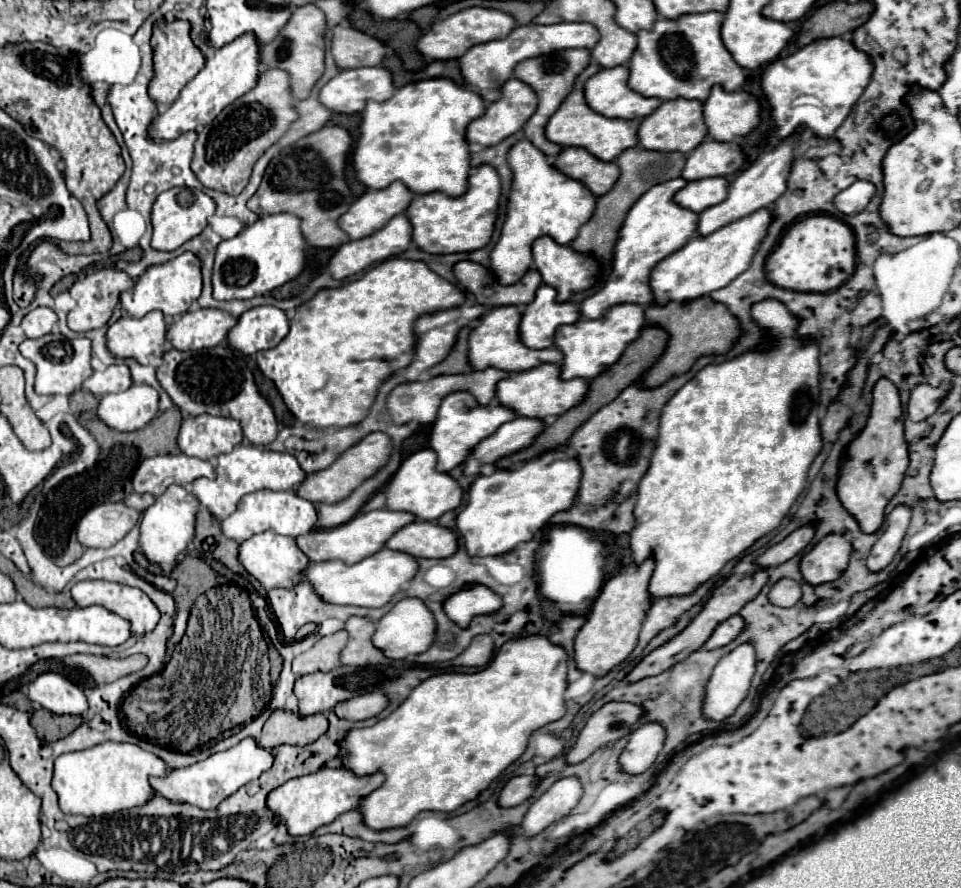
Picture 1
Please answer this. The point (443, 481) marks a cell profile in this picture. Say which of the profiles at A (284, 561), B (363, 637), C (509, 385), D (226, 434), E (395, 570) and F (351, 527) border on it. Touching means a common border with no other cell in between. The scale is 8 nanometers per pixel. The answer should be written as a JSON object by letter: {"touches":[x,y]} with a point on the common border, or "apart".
{"A":"apart","B":"apart","C":"apart","D":"apart","E":"apart","F":{"touches":[401,511]}}

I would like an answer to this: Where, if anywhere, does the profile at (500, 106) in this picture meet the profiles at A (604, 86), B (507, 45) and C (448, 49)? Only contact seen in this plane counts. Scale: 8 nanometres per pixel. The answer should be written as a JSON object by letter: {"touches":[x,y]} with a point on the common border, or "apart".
{"A":"apart","B":{"touches":[500,91]},"C":"apart"}

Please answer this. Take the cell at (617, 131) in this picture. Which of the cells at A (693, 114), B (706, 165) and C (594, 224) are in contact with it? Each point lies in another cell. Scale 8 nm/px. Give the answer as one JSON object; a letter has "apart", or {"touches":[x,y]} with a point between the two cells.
{"A":{"touches":[637,132]},"B":"apart","C":{"touches":[625,149]}}

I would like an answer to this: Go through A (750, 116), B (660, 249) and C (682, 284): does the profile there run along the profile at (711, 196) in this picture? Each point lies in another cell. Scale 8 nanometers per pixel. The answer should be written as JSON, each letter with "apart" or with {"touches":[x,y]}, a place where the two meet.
{"A":"apart","B":{"touches":[681,205]},"C":"apart"}

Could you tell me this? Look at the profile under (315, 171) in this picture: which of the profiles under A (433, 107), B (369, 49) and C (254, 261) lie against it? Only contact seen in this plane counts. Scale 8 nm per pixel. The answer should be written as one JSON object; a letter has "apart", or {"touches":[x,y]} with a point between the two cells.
{"A":{"touches":[351,149]},"B":"apart","C":{"touches":[294,216]}}

